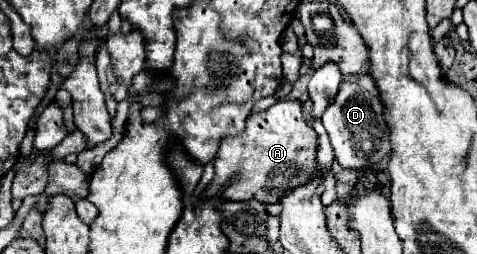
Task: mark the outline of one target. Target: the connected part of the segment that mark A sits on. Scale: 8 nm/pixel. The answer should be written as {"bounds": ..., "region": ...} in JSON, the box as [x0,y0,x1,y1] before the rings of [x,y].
{"bounds":[205,99,325,203],"region":[[[281,99],[261,113],[251,113],[241,135],[221,141],[215,159],[215,177],[207,185],[205,197],[219,193],[219,187],[233,175],[239,175],[239,179],[223,193],[223,199],[231,201],[257,199],[261,203],[279,203],[285,193],[299,185],[307,185],[311,181],[321,183],[325,175],[317,163],[317,139],[317,131],[303,121],[301,101]]]}

